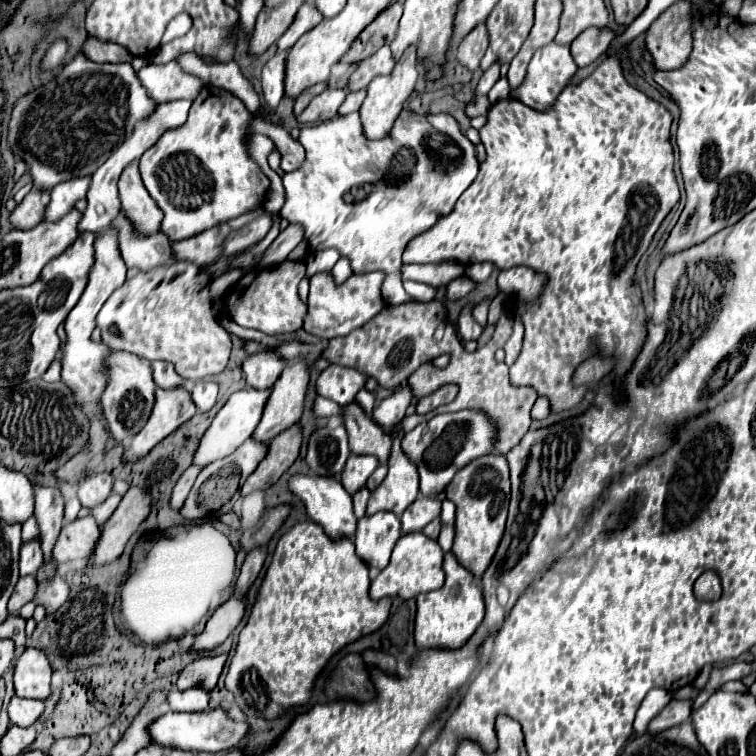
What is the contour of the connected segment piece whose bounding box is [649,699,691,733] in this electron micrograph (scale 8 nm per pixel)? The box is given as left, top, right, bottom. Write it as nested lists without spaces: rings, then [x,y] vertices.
[[[673,699],[659,715],[657,719],[653,719],[653,723],[649,725],[651,733],[661,733],[665,729],[677,727],[681,723],[685,723],[691,715],[691,701],[683,701],[683,699]]]

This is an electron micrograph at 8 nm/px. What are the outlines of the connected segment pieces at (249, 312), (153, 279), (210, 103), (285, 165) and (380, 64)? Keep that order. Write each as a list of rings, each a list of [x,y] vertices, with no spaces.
[[[289,261],[275,267],[265,267],[253,271],[251,277],[243,279],[243,291],[239,299],[223,299],[229,317],[249,329],[263,331],[267,335],[285,335],[295,333],[303,325],[303,317],[307,313],[307,305],[297,295],[297,285],[305,277],[305,263],[303,261]]]
[[[187,261],[127,279],[111,293],[97,315],[97,327],[105,345],[141,355],[149,361],[171,361],[187,381],[219,375],[229,361],[231,337],[211,313],[209,281],[211,277],[205,271]]]
[[[205,85],[193,101],[185,125],[165,131],[165,135],[161,135],[161,139],[141,155],[139,169],[143,183],[165,215],[161,231],[171,241],[187,239],[191,235],[201,233],[203,229],[229,221],[245,211],[263,207],[269,189],[269,179],[245,151],[243,139],[249,133],[247,125],[249,125],[249,111],[241,99],[237,99],[233,93],[221,87]]]
[[[251,115],[251,131],[263,133],[269,139],[273,139],[275,149],[281,153],[281,169],[283,171],[293,171],[303,163],[303,159],[305,159],[303,147],[299,145],[297,139],[291,137],[291,133],[283,125],[275,125],[267,119]]]
[[[385,45],[375,55],[371,55],[365,61],[361,61],[357,71],[351,75],[351,81],[349,81],[347,89],[351,89],[351,91],[365,89],[375,75],[387,75],[393,67],[395,67],[395,59],[391,55],[389,45]]]

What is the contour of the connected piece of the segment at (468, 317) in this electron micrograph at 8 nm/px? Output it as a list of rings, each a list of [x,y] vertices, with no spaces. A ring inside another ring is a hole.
[[[467,303],[467,305],[463,307],[463,311],[461,311],[461,315],[459,315],[459,321],[457,321],[457,325],[459,325],[459,335],[461,335],[463,341],[479,339],[479,335],[481,335],[481,331],[483,331],[483,327],[481,327],[481,325],[475,321],[475,317],[473,317],[473,309],[475,309],[475,305],[473,305],[473,303]]]

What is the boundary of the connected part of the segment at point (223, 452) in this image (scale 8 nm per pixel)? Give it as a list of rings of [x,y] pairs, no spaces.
[[[243,389],[243,391],[237,391],[229,397],[229,401],[221,407],[221,411],[215,415],[213,423],[207,427],[207,431],[203,433],[201,441],[199,441],[199,447],[193,455],[193,465],[197,467],[205,467],[217,459],[223,459],[223,457],[229,457],[241,443],[245,443],[251,433],[255,431],[259,419],[261,419],[261,411],[263,411],[263,405],[269,397],[269,391],[257,391],[257,389]]]

